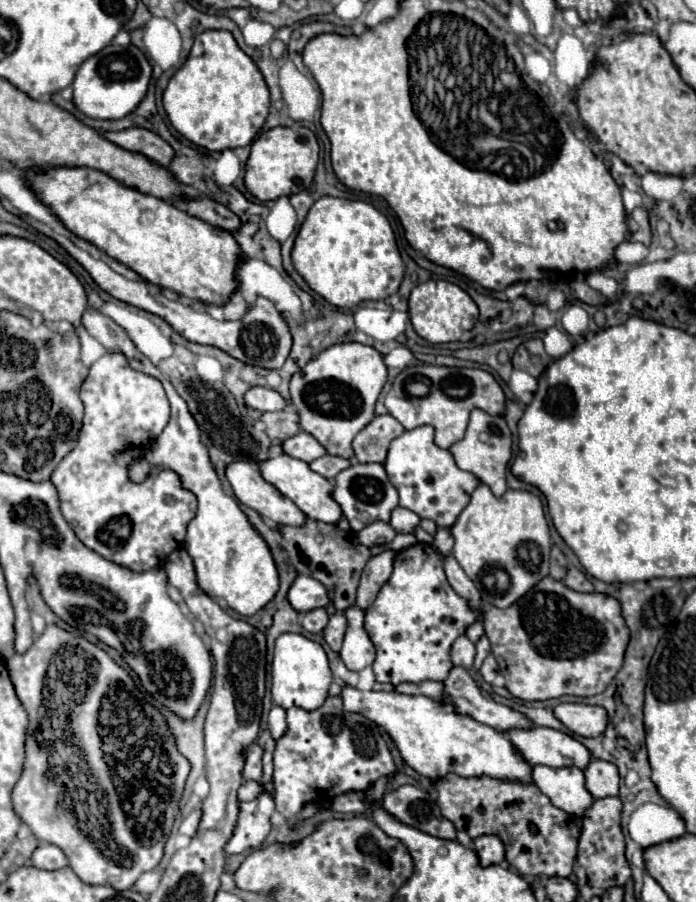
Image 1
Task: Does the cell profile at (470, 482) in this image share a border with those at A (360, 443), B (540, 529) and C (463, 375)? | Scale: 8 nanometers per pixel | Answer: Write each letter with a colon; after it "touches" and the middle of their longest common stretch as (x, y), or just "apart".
A: touches (389, 444)
B: touches (464, 507)
C: touches (433, 434)

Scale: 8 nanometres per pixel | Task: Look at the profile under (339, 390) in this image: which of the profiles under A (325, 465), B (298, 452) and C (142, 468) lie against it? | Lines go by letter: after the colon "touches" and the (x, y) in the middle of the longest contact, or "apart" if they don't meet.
A: touches (339, 456)
B: touches (315, 439)
C: apart

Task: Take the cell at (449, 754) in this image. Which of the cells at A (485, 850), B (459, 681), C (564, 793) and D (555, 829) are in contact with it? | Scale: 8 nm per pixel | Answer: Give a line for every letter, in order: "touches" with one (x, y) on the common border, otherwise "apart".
A: apart
B: touches (471, 717)
C: touches (530, 775)
D: touches (483, 775)

